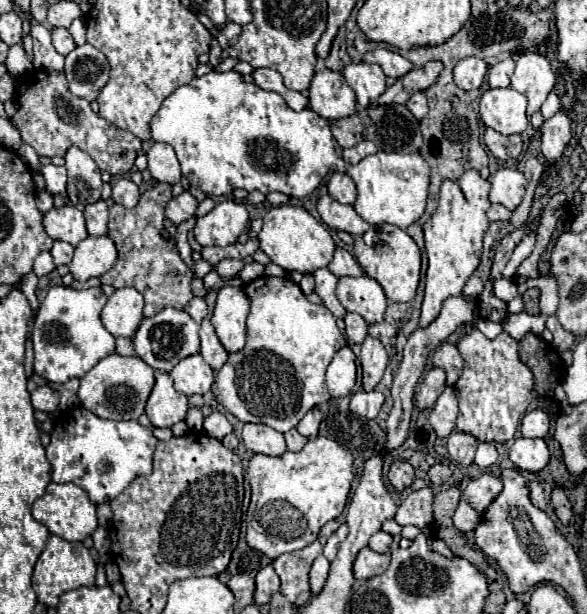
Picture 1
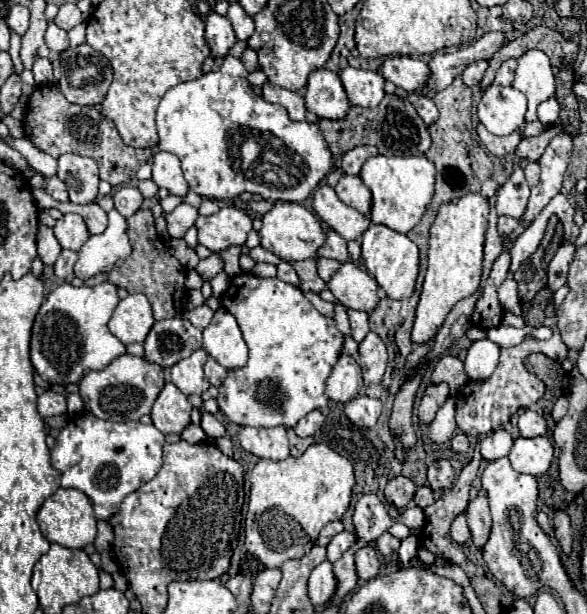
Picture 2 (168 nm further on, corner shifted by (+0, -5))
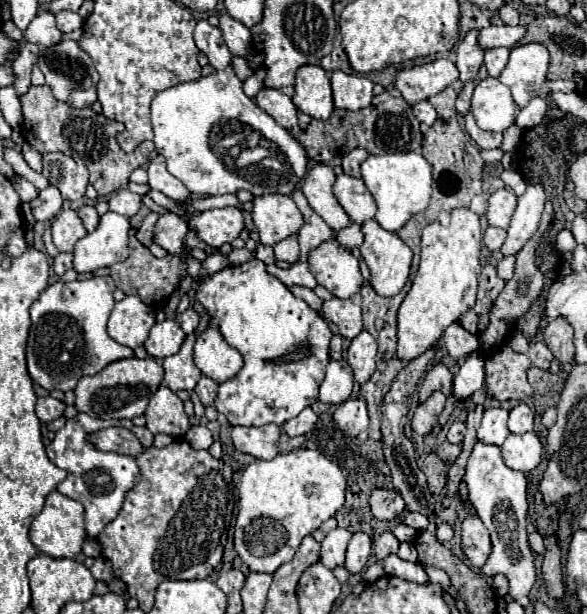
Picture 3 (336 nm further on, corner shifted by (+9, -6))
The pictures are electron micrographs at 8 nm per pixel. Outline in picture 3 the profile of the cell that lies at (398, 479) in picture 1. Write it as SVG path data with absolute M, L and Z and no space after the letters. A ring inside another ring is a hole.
M375 489L369 499L371 513L381 521L391 521L405 511L403 497L395 489Z

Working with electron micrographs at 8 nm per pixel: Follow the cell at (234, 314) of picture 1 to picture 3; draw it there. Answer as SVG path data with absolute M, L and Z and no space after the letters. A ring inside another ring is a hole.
M207 327L195 341L195 365L203 375L223 383L243 367L243 357L223 339L217 327Z

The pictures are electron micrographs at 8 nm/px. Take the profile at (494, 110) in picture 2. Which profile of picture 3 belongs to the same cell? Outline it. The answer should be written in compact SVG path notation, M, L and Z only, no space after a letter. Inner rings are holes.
M483 79L471 99L471 113L477 125L485 131L505 131L515 123L517 105L511 97L511 89L499 79Z

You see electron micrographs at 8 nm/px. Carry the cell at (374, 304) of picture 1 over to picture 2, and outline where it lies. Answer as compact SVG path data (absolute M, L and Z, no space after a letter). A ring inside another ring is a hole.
M344 262L328 282L330 292L342 306L372 312L378 298L378 282L354 262Z

